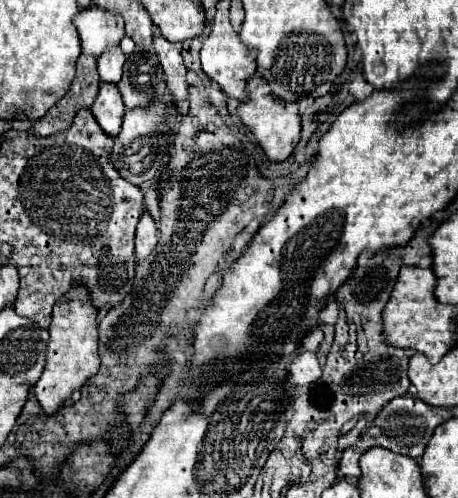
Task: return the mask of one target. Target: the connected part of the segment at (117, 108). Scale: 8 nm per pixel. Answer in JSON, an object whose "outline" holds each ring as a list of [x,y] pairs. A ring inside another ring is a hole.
{"outline":[[[101,85],[97,99],[91,107],[91,113],[93,113],[95,121],[99,123],[99,127],[109,137],[117,137],[117,133],[121,129],[121,119],[125,115],[125,105],[121,101],[117,85]]]}

